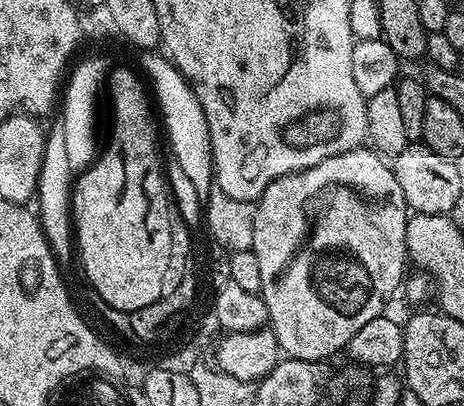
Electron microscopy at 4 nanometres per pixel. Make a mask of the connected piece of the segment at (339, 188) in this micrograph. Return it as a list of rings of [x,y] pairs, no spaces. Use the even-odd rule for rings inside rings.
[[[368,147],[351,149],[342,155],[334,155],[330,159],[322,159],[314,167],[301,173],[291,173],[278,178],[255,202],[256,214],[254,215],[254,239],[252,240],[252,253],[258,259],[258,268],[262,271],[262,287],[260,296],[264,298],[268,308],[268,320],[273,335],[276,336],[279,352],[294,359],[307,361],[327,362],[336,352],[347,350],[350,339],[370,323],[370,319],[381,316],[385,312],[384,304],[391,299],[401,288],[405,280],[404,268],[409,268],[410,262],[406,251],[406,223],[410,210],[406,199],[402,195],[402,187],[398,187],[395,168],[381,154]]]

